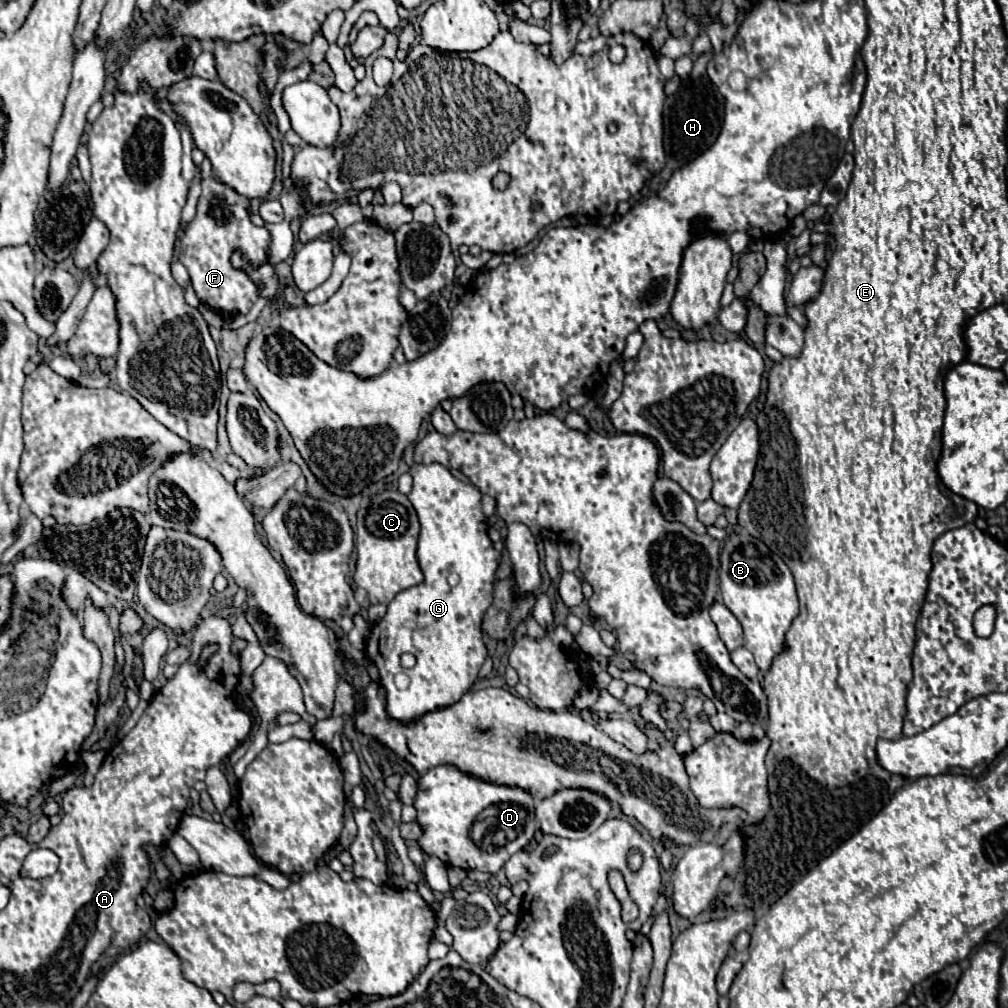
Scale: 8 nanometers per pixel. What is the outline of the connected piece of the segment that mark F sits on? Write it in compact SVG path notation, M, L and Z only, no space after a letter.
M214 176L202 180L202 194L196 206L194 220L186 226L184 236L180 240L180 262L186 266L192 288L202 304L208 304L220 314L238 316L248 314L254 302L258 300L258 288L250 274L242 268L234 268L230 264L232 254L236 250L246 256L246 262L252 266L264 264L268 256L270 232L266 228L258 228L250 220L250 200L234 188L218 182Z

